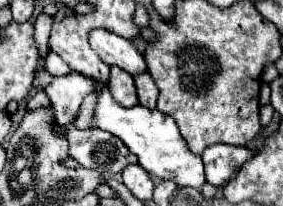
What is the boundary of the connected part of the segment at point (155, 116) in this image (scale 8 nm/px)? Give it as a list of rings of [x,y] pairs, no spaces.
[[[101,84],[97,90],[97,104],[93,112],[93,128],[107,130],[113,136],[121,138],[121,142],[139,158],[139,164],[157,178],[173,180],[179,186],[191,186],[195,190],[201,190],[205,184],[205,174],[201,166],[201,158],[189,152],[185,146],[185,140],[181,138],[177,124],[167,114],[161,114],[159,110],[145,110],[145,106],[133,106],[125,108],[121,106],[109,92],[107,84]]]

